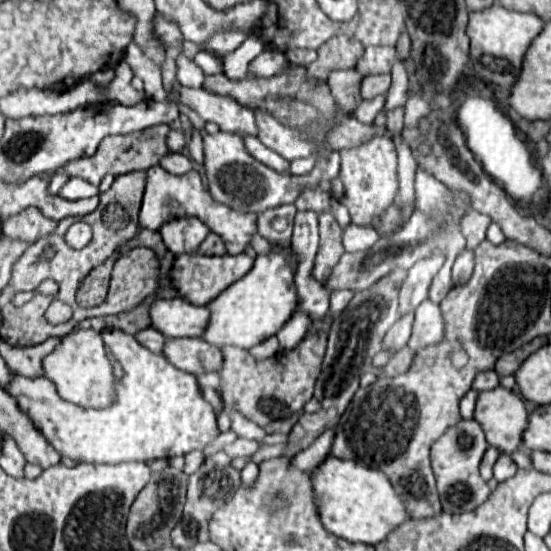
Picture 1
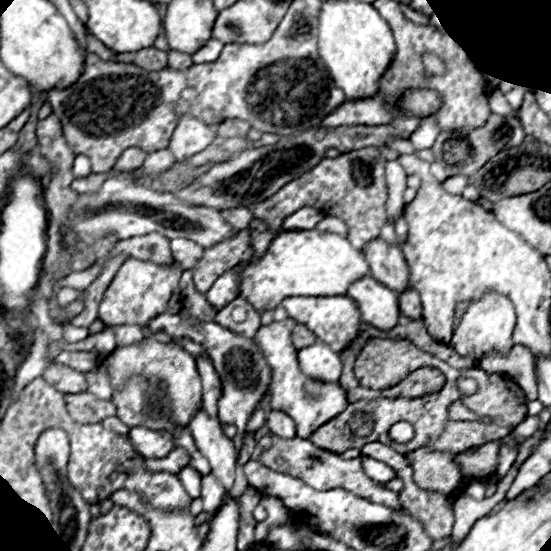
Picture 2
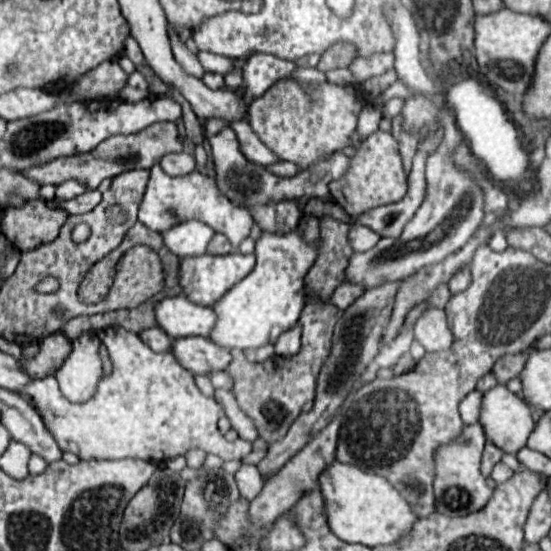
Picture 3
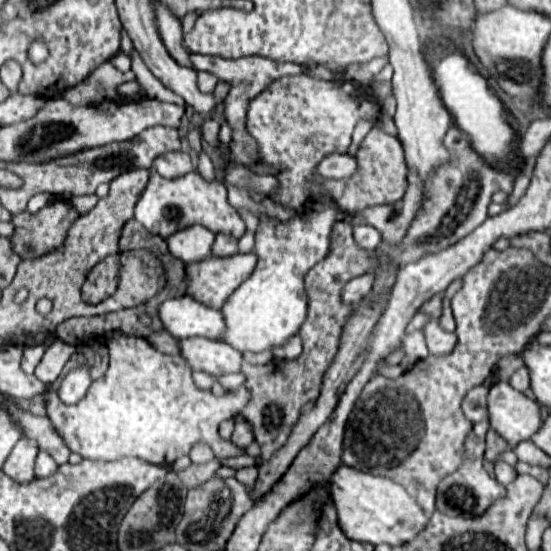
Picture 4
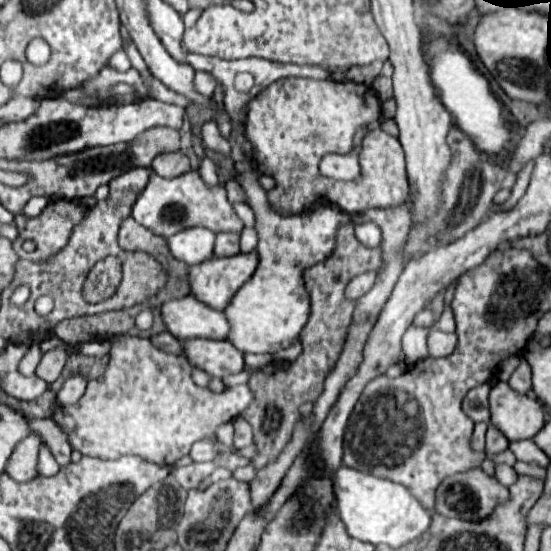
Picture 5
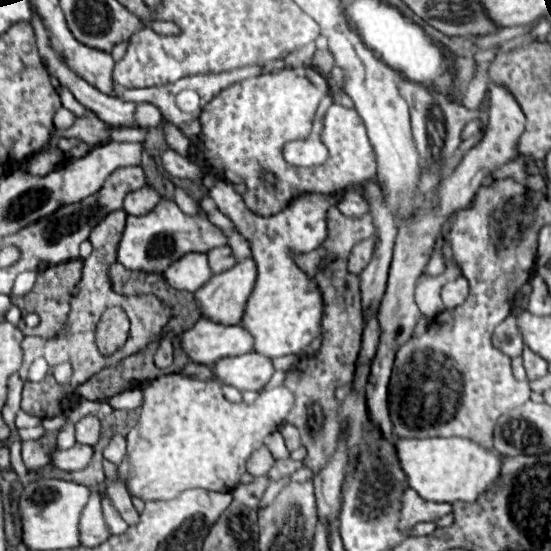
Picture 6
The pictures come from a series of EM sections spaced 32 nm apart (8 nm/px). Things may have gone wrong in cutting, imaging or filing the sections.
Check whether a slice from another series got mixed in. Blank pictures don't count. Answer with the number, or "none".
none

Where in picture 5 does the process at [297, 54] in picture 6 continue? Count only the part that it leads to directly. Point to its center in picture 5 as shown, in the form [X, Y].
[362, 75]

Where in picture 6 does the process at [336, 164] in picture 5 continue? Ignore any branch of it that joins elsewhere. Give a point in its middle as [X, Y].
[310, 152]

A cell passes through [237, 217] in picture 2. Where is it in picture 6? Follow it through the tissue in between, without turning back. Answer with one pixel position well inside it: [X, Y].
[360, 257]

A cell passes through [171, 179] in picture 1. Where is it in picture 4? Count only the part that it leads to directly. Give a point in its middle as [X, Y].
[166, 207]

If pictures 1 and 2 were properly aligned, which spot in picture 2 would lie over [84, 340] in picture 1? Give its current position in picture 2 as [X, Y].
[464, 348]

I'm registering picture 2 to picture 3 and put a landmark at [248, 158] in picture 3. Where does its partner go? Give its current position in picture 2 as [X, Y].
[223, 385]

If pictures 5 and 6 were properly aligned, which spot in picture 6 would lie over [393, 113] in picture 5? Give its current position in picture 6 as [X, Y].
[339, 85]

